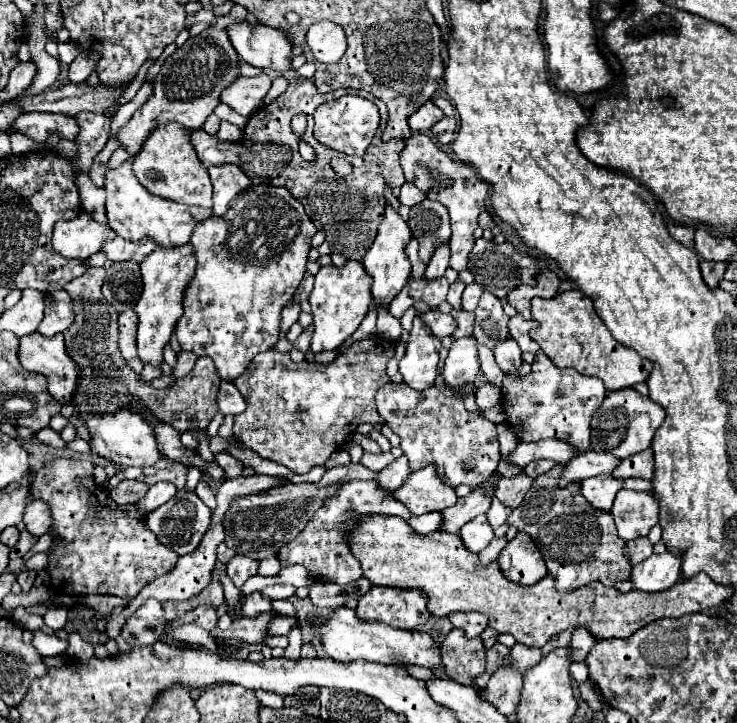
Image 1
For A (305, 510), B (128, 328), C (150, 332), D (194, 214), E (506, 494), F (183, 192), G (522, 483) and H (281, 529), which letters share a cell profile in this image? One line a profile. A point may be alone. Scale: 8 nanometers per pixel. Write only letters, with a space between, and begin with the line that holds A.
A H
B
C
D
E G
F

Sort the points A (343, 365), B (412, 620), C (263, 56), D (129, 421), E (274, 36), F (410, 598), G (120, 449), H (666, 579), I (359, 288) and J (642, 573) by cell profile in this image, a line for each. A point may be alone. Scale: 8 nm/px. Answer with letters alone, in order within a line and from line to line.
A
B F
C E
D G
H J
I

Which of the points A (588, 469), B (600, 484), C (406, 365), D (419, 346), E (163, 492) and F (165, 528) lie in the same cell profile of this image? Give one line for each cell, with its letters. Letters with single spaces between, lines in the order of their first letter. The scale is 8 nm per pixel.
A
B
C D
E
F

